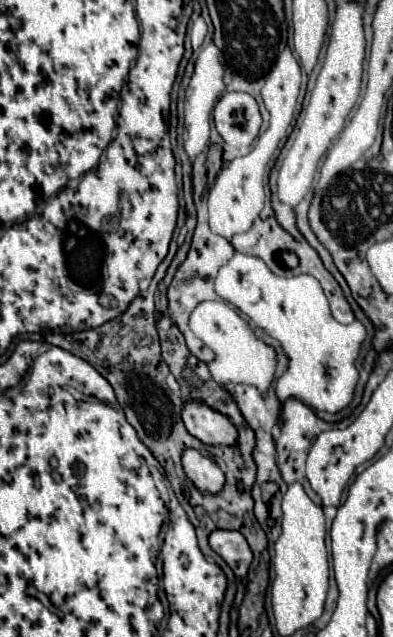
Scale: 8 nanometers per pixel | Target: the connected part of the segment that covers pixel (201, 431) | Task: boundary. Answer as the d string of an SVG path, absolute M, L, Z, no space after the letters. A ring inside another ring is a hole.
M200 400L184 402L182 422L188 428L188 432L200 438L204 444L232 446L238 438L238 432L230 418Z

